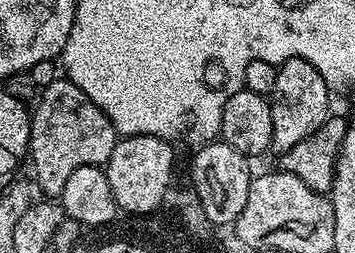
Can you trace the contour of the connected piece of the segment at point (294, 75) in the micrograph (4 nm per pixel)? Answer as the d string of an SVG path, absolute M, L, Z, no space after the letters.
M287 58L279 66L277 84L273 84L273 92L269 95L271 111L273 112L273 140L271 150L281 156L293 144L301 144L317 128L327 123L331 106L329 83L323 79L321 72L309 64L304 58Z

